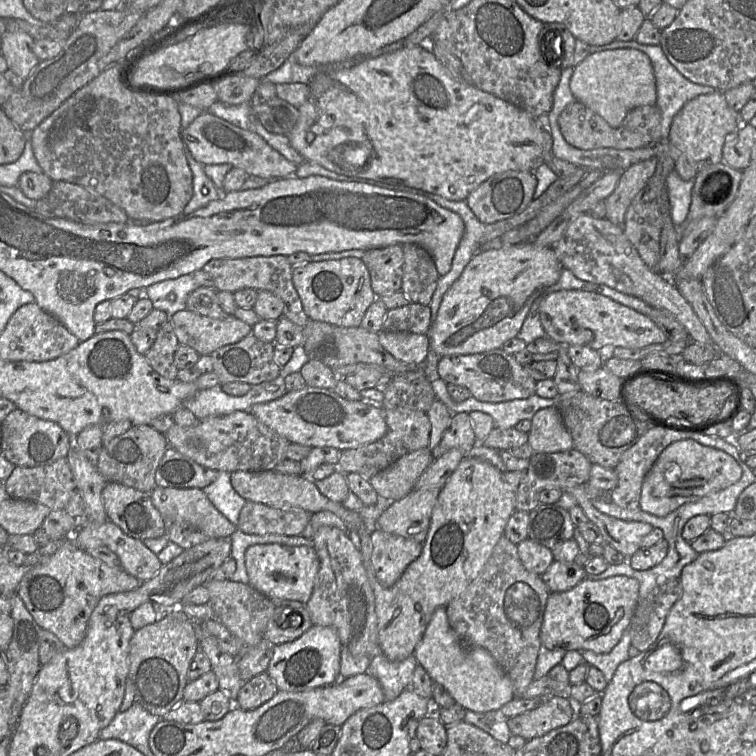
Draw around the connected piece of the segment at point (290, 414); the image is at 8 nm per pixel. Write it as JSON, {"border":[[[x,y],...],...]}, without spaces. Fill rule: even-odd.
{"border":[[[305,386],[282,397],[254,405],[250,413],[290,443],[313,447],[354,449],[381,439],[387,432],[383,412],[377,406],[350,401],[333,390]]]}

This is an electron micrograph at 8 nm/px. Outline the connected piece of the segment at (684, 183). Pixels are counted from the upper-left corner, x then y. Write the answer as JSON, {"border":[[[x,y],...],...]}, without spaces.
{"border":[[[671,171],[666,178],[671,218],[675,226],[681,225],[687,218],[691,201],[694,179],[683,180],[675,171]]]}

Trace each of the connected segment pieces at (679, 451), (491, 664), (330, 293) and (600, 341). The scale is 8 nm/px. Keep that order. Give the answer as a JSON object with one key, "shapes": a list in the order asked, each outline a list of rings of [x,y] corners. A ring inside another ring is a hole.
{"shapes":[[[[693,439],[678,440],[660,453],[644,477],[639,507],[647,513],[664,517],[685,503],[734,484],[741,476],[740,465],[723,450],[704,446]]],[[[446,606],[436,608],[413,654],[432,681],[442,685],[466,710],[499,710],[515,698],[511,679],[490,652],[479,646],[466,646],[456,635],[449,624]]],[[[356,257],[294,266],[292,280],[308,318],[338,327],[360,326],[367,309],[377,299],[371,288],[369,271]]],[[[560,290],[544,295],[540,322],[548,338],[561,346],[590,347],[603,354],[615,347],[643,348],[667,340],[664,332],[646,315],[596,292]]]]}

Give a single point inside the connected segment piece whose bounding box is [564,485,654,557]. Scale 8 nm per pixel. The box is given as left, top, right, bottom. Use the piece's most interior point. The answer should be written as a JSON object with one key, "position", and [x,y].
{"position":[624,536]}

